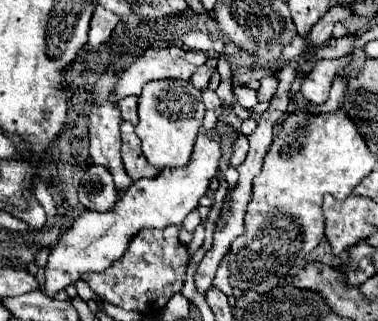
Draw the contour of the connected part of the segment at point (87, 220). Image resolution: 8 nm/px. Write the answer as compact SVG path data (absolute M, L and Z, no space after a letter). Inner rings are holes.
M206 130L198 134L194 144L194 158L190 166L182 170L160 170L154 178L142 178L134 182L126 194L120 196L116 206L108 212L84 212L72 228L62 234L56 246L50 250L48 266L46 266L46 292L54 296L58 290L66 288L80 280L86 272L102 272L114 260L118 260L134 234L142 228L166 228L170 224L182 224L182 220L198 206L200 196L204 196L210 188L210 180L218 172L218 164L222 158L222 144L214 140Z

